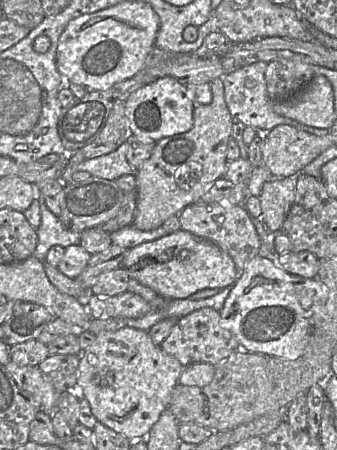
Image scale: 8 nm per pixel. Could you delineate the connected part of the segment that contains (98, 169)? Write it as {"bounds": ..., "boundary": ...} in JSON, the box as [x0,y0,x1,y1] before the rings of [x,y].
{"bounds":[77,142,136,180],"boundary":[[[126,142],[117,146],[109,154],[96,158],[85,159],[78,165],[77,171],[87,171],[92,176],[107,180],[116,180],[122,175],[136,175],[126,159]]]}

